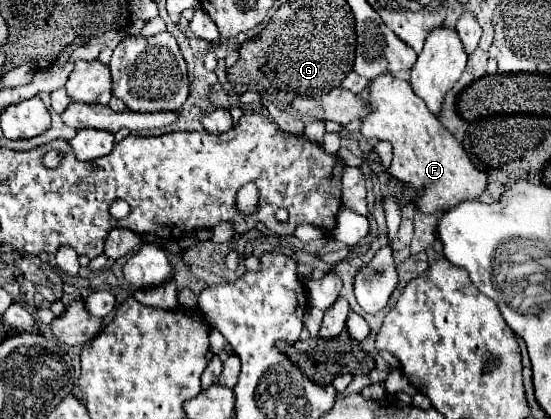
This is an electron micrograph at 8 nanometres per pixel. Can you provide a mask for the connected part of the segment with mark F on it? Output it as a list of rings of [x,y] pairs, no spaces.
[[[382,73],[382,77],[376,77],[370,83],[370,95],[368,95],[368,115],[360,117],[360,133],[366,139],[378,139],[378,141],[390,141],[394,147],[394,159],[392,159],[392,169],[390,173],[394,177],[398,177],[400,181],[410,183],[412,187],[422,189],[420,197],[414,199],[412,203],[416,205],[416,209],[424,211],[424,213],[440,213],[446,211],[462,201],[468,199],[478,199],[478,195],[484,191],[486,187],[486,173],[478,171],[472,161],[468,159],[466,151],[462,149],[462,145],[444,129],[444,125],[438,121],[438,117],[424,105],[424,101],[420,101],[420,97],[416,97],[412,93],[412,85],[404,79],[394,77],[392,73]]]

